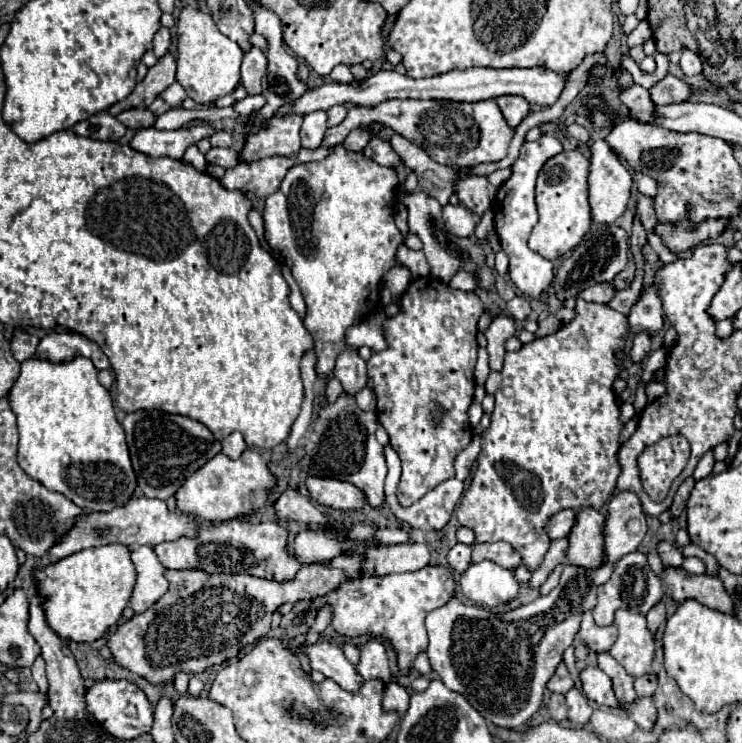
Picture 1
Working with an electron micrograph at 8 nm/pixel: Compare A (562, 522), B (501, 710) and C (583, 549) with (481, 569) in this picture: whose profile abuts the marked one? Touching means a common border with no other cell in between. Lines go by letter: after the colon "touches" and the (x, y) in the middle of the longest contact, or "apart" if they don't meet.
A: apart
B: touches (483, 606)
C: apart

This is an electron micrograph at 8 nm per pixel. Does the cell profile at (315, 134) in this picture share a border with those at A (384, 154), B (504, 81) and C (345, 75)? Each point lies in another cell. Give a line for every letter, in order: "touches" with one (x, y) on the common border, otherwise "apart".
A: apart
B: touches (315, 110)
C: apart

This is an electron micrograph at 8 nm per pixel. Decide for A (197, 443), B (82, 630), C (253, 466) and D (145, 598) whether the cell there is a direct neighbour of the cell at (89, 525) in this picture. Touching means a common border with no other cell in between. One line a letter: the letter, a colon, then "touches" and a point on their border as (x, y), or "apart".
A: touches (154, 498)
B: touches (90, 547)
C: touches (187, 513)
D: touches (142, 544)

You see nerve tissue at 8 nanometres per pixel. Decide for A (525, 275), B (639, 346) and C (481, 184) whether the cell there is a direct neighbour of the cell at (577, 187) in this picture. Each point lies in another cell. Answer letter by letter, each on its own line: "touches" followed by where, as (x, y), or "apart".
A: touches (537, 211)
B: apart
C: apart

